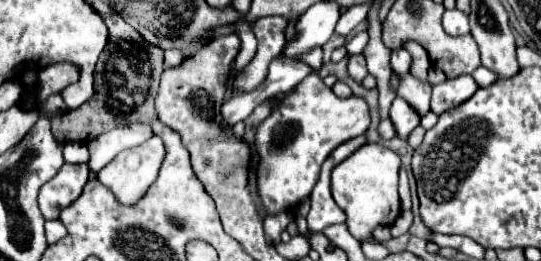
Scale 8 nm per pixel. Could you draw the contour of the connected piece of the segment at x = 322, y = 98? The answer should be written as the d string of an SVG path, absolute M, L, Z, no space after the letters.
M314 49L304 57L304 63L312 67L310 75L300 83L300 87L296 87L296 91L284 95L256 129L254 147L260 157L256 185L266 215L294 211L312 193L326 157L344 141L364 135L370 125L368 105L360 97L352 95L348 99L340 99L322 83L319 77L322 57L322 49Z

